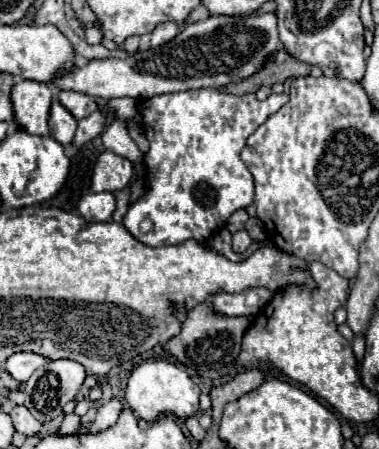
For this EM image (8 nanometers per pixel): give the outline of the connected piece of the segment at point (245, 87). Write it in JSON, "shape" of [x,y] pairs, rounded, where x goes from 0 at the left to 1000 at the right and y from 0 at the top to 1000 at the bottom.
{"shape":[[[739,109],[702,145],[686,163],[633,180],[633,185],[612,185],[596,194],[602,207],[612,212],[649,212],[649,207],[675,207],[691,189],[718,194],[723,185],[749,185],[760,171],[797,171],[797,167],[818,167],[823,145],[802,140],[802,136],[781,136],[781,127],[770,127],[760,114]]]}

